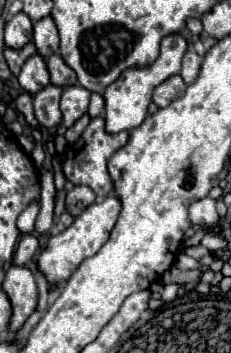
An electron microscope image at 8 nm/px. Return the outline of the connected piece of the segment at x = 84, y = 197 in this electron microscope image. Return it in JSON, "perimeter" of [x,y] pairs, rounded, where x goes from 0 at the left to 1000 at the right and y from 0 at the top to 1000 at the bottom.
{"perimeter":[[[325,527],[316,538],[290,544],[290,601],[307,612],[342,612],[368,589],[385,589],[411,572],[411,550],[385,527]]]}

